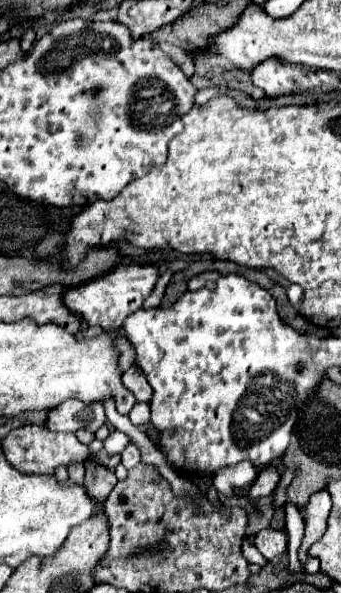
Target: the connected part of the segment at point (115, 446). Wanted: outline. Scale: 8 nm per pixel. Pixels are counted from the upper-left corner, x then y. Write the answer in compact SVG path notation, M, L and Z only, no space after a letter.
M112 431L112 433L108 435L108 439L104 441L104 451L106 451L110 457L112 457L112 455L118 455L128 443L130 443L128 435L118 433L118 431Z

